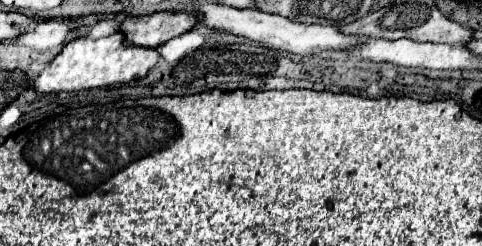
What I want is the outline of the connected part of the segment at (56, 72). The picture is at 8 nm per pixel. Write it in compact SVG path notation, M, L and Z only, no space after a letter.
M115 32L107 38L77 38L69 42L57 58L41 72L35 80L35 92L53 94L53 92L77 92L91 88L105 88L111 84L125 84L137 78L145 78L147 72L157 64L159 54L151 48L127 46L125 38Z

